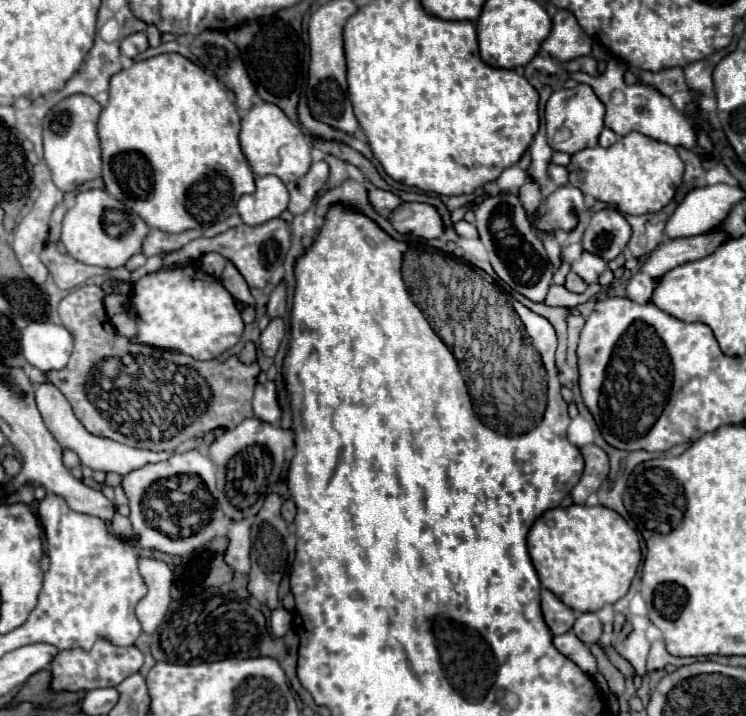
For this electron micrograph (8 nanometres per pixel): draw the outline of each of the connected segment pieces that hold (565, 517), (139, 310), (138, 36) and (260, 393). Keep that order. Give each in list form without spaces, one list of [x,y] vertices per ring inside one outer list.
[[[571,505],[567,509],[555,507],[545,511],[533,523],[533,533],[529,529],[527,549],[541,585],[553,591],[567,607],[579,613],[599,611],[607,603],[617,603],[629,591],[629,585],[641,563],[639,535],[619,513],[613,513],[613,509],[605,509],[603,505]]]
[[[199,265],[159,269],[141,277],[133,283],[129,309],[137,319],[139,343],[187,353],[199,361],[219,357],[223,351],[231,349],[243,333],[241,311],[233,297],[219,279],[207,275]]]
[[[139,31],[139,33],[133,33],[133,35],[129,35],[129,37],[125,37],[125,39],[121,41],[121,55],[133,59],[137,53],[145,51],[147,47],[149,47],[147,37],[145,37],[143,31]]]
[[[267,381],[265,385],[255,387],[253,397],[253,411],[261,421],[267,423],[279,423],[281,419],[281,405],[277,397],[277,387],[273,381]]]

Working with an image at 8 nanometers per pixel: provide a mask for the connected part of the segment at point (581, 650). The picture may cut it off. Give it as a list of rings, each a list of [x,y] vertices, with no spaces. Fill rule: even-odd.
[[[573,631],[553,637],[553,645],[557,647],[559,653],[563,653],[573,663],[577,663],[581,671],[585,671],[589,675],[597,673],[597,659],[593,657],[593,653],[587,649],[587,645]]]

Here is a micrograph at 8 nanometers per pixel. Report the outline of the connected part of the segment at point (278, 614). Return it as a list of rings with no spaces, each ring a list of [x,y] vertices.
[[[277,608],[271,614],[271,629],[275,637],[283,637],[292,628],[293,615],[284,608]]]

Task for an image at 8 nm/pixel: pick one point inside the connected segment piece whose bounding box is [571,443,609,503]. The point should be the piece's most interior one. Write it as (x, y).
(596, 461)

